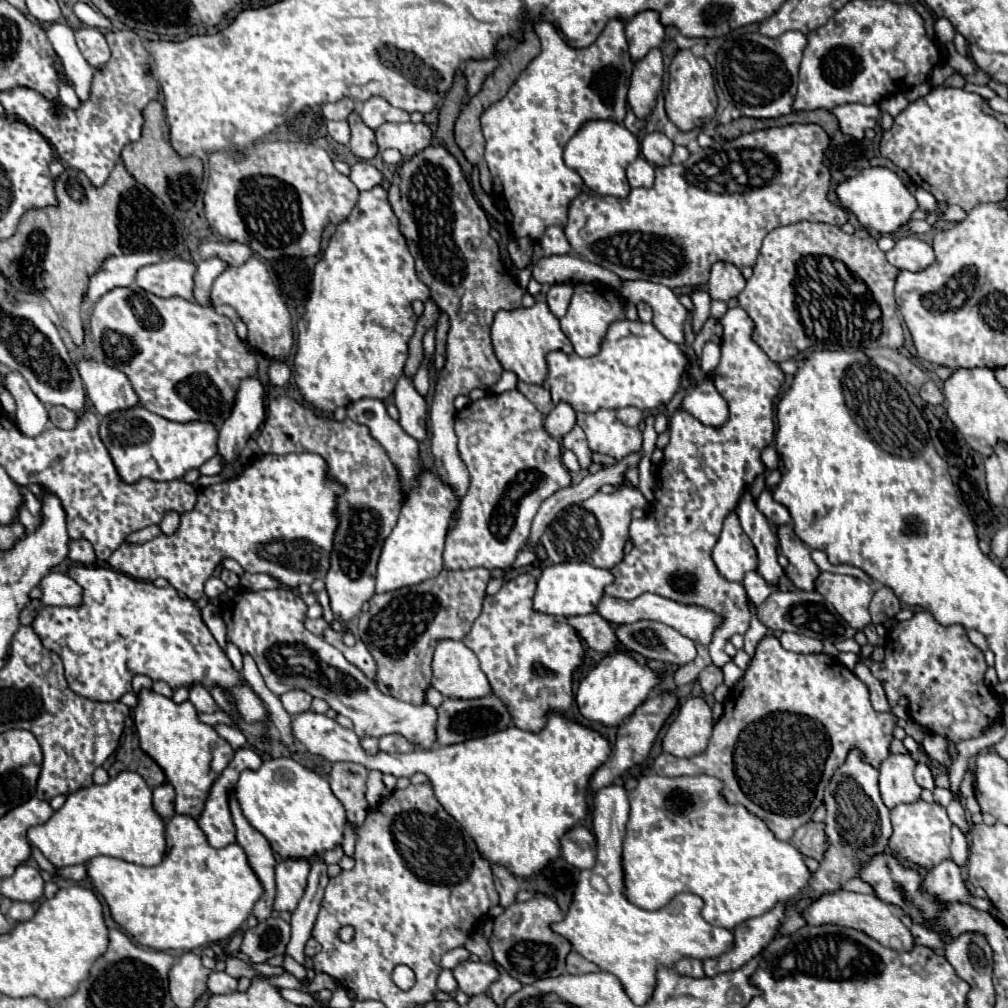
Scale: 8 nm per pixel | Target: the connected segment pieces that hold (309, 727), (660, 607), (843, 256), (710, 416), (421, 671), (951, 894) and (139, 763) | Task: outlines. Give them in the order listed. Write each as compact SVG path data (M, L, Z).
M315 712L295 716L293 736L311 754L323 756L331 764L347 760L397 778L411 778L415 772L427 774L437 800L471 834L479 854L523 880L535 878L561 854L563 834L579 822L577 818L587 816L587 784L611 752L601 734L559 714L551 714L539 734L509 726L491 736L407 754L367 754L353 730Z
M641 594L639 598L635 600L619 600L619 598L611 598L611 596L603 596L601 602L599 602L599 610L597 610L607 622L611 624L633 624L633 622L639 622L639 620L655 620L655 622L661 622L661 624L667 624L671 628L675 628L677 632L681 632L683 636L691 638L693 642L699 642L699 644L705 644L709 646L711 640L713 640L713 634L715 630L721 626L723 618L719 614L715 614L713 610L709 608L703 608L703 606L685 606L681 602L675 602L675 600L669 600L669 598L663 598L659 594Z
M797 222L779 226L763 238L763 246L743 292L737 296L739 306L753 318L753 340L773 360L783 362L799 352L819 346L833 350L865 350L891 346L903 348L903 328L897 318L897 302L893 296L899 270L891 266L885 252L877 248L875 238L857 238L845 234L839 226L821 222Z
M705 380L703 384L697 384L691 392L687 392L683 410L693 414L705 426L713 428L721 428L729 418L729 406L711 380Z
M487 568L443 570L439 576L425 580L407 590L375 594L369 612L359 616L357 638L371 652L377 674L375 684L385 694L391 694L409 704L423 704L431 686L431 658L439 640L463 640L475 618L481 614L485 586L491 578Z
M951 860L941 862L939 866L931 868L929 874L924 875L921 888L941 904L963 902L963 904L969 904L977 910L989 910L991 908L989 900L975 898L969 894L967 886L961 878L959 866L955 866L955 862L951 862Z
M129 734L129 736L123 738L123 742L121 742L117 754L115 754L115 762L109 770L109 774L115 776L121 770L133 770L133 772L141 774L151 788L161 786L165 782L163 770L139 748L139 740L137 740L135 734Z

